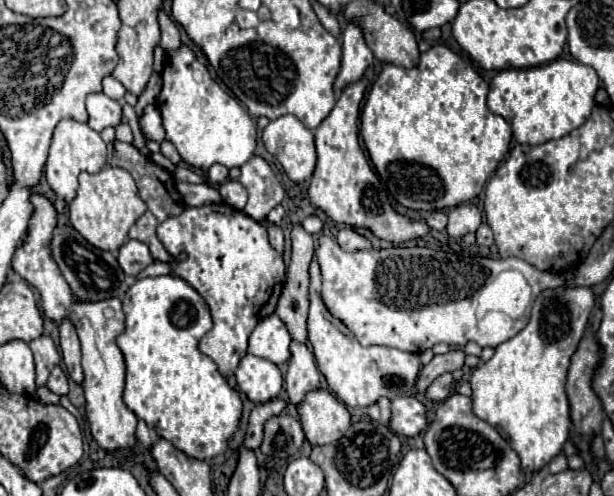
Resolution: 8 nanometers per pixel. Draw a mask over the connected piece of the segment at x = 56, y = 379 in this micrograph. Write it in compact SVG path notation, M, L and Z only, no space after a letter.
M55 367L49 375L49 381L47 381L47 387L57 393L57 395L67 395L69 393L69 383L67 383L67 375L61 367Z

